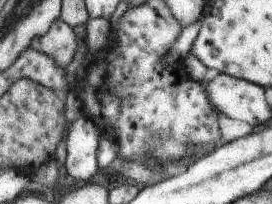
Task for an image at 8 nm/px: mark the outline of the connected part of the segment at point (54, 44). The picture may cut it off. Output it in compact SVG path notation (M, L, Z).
M61 19L61 21L56 21L46 34L35 37L30 47L44 51L45 54L55 58L63 68L73 61L73 55L77 51L77 37L75 37L73 27Z

